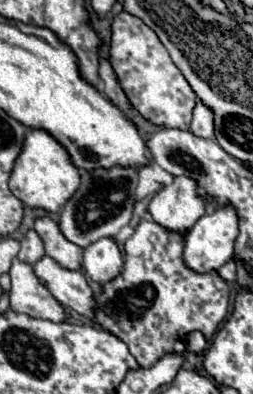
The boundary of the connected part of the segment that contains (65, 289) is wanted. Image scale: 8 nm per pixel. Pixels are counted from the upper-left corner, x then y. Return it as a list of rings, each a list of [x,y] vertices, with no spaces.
[[[44,255],[34,263],[34,273],[48,287],[54,299],[80,315],[94,315],[94,297],[84,275],[80,271],[70,271],[60,267],[52,257]]]

